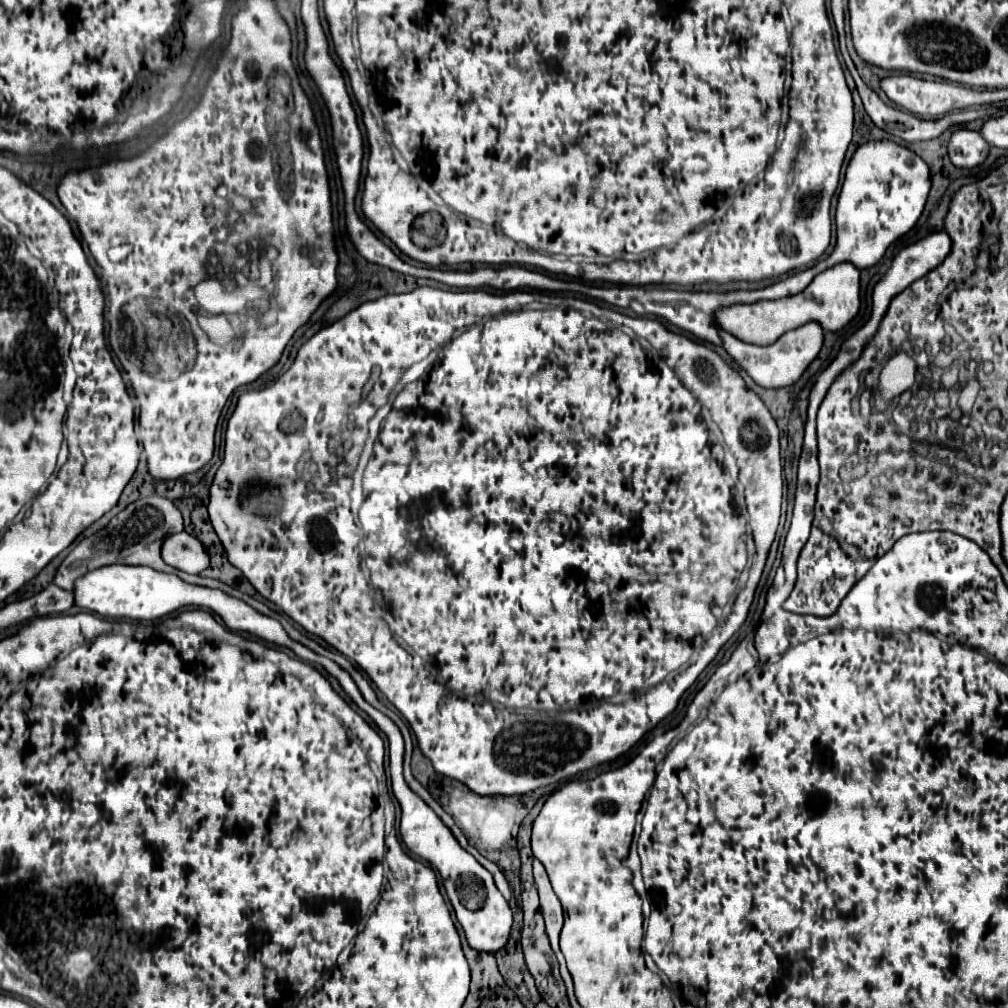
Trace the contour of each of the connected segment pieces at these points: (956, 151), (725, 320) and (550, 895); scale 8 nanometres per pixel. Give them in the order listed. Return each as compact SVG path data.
M958 129L948 141L948 157L956 167L976 167L988 155L988 143L978 131Z
M852 263L834 265L818 273L812 283L798 295L772 301L756 301L752 305L736 303L730 307L720 307L714 315L716 323L730 331L734 337L752 345L772 345L780 335L796 329L808 321L818 321L824 329L842 329L860 309L860 271Z
M534 859L532 865L534 865L534 881L536 881L536 887L538 887L538 893L540 893L540 907L542 907L544 921L546 921L546 933L550 937L552 951L562 961L562 953L558 949L558 935L560 935L560 929L562 929L562 907L560 907L560 901L558 901L556 893L552 891L550 879L548 879L546 869L542 867L542 863L538 863Z

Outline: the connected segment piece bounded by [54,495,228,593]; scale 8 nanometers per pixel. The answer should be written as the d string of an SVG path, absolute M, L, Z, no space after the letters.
M160 495L138 499L138 501L130 503L124 511L120 511L102 531L98 531L96 535L84 537L70 551L70 555L62 561L62 565L58 567L54 583L68 589L68 591L72 591L74 581L80 579L82 575L90 573L92 569L112 565L112 563L124 563L124 565L146 565L146 567L152 567L152 569L162 571L162 573L174 573L186 583L202 585L202 587L218 587L218 589L228 593L228 585L224 585L224 583L220 583L216 579L204 579L204 577L198 577L198 575L188 575L188 573L182 573L182 571L178 571L178 569L164 563L164 559L160 555L164 539L168 537L168 533L172 535L172 533L178 533L182 529L184 529L182 513L170 499L160 497Z

